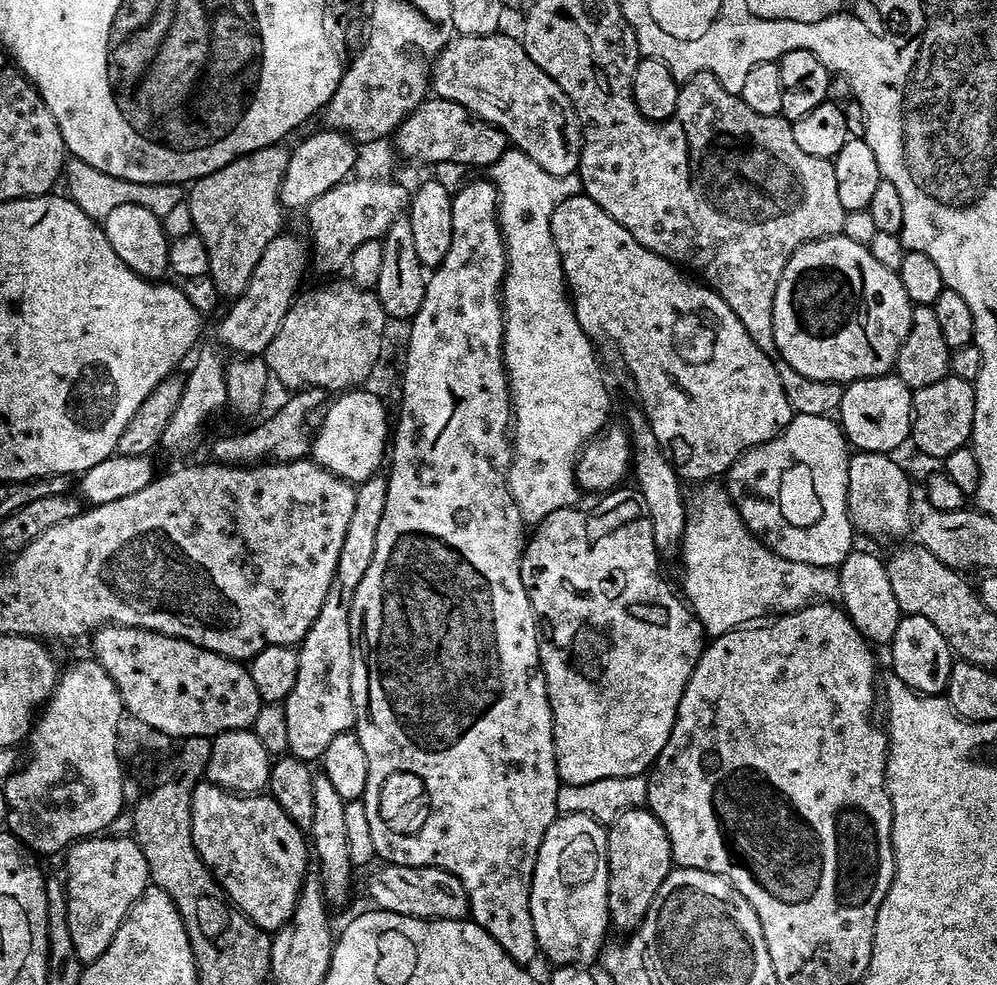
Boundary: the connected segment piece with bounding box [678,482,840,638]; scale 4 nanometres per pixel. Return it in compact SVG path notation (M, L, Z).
M704 482L696 493L690 496L688 521L684 526L684 538L680 541L678 559L684 567L684 592L686 601L693 614L700 620L709 637L721 636L732 628L739 628L749 622L759 621L769 614L796 612L808 604L827 601L840 590L840 573L836 568L810 566L806 562L792 562L771 552L759 536L748 531L738 510L732 505L727 491L716 482Z

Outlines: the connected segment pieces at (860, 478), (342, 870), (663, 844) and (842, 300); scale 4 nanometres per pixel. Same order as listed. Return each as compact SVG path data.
M859 450L853 451L848 457L848 517L852 519L853 529L857 533L860 532L864 536L869 536L872 540L896 540L892 542L900 542L911 533L912 523L910 522L910 502L912 501L912 489L914 487L913 481L908 481L908 476L904 473L904 468L898 461L886 452L861 452Z
M322 770L312 773L314 786L314 818L307 831L310 833L310 848L314 853L314 860L320 863L320 889L324 891L324 898L329 905L344 904L348 900L348 891L352 888L352 872L354 866L350 862L350 850L346 847L346 802L337 788L326 778Z
M647 807L630 808L618 814L615 821L607 825L608 833L608 919L611 927L635 930L642 922L650 902L672 871L670 838Z
M842 234L839 236L823 236L798 246L798 250L794 250L794 254L790 254L790 258L782 270L782 278L778 282L778 290L774 294L774 310L772 311L772 329L774 330L776 352L779 359L794 370L798 370L798 374L802 374L811 380L821 380L827 384L846 385L851 384L853 380L861 380L862 378L887 376L893 371L898 350L910 330L913 307L912 299L906 294L906 290L902 290L900 273L894 270L886 270L886 266L882 266L882 262L878 262L878 258L874 258L874 254L870 254L866 244L854 242L854 238L846 238Z

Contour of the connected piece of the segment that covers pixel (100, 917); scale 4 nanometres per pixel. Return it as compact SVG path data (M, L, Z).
M97 834L76 841L67 849L67 856L64 868L68 871L66 891L70 938L82 962L97 960L106 946L110 946L114 934L118 934L118 926L122 926L132 903L150 883L146 858L131 835L109 834Z

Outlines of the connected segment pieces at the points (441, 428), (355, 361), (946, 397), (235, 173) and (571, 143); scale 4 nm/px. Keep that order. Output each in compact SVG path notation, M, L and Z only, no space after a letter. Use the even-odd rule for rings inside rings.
M484 178L484 180L472 180L472 181L470 181L470 182L469 182L469 184L464 184L464 185L462 185L462 186L461 186L461 188L460 188L460 189L458 189L458 190L457 190L457 189L455 189L455 191L453 191L453 192L452 192L452 229L451 229L451 230L450 230L450 250L446 250L446 258L442 258L442 262L441 262L441 263L440 263L440 264L439 264L439 265L438 265L438 267L437 267L437 268L434 268L434 269L431 269L431 272L430 272L430 275L429 275L429 276L428 276L428 277L427 277L427 284L426 284L426 286L425 286L425 293L424 293L424 295L423 295L423 299L422 299L422 304L421 304L421 308L420 308L420 309L419 309L419 310L418 310L418 312L417 312L417 314L416 314L416 316L413 316L413 317L412 317L412 319L411 319L411 320L410 320L410 323L409 323L409 324L408 324L408 325L407 325L407 327L409 327L409 328L408 328L408 349L406 349L406 350L405 350L405 352L404 352L404 377L402 377L402 378L401 378L401 380L400 380L400 417L398 417L398 418L397 418L397 420L396 420L396 417L395 417L395 420L394 420L394 431L393 431L393 432L392 432L392 433L391 433L391 436L390 436L390 463L389 463L389 464L388 464L388 465L387 465L387 468L388 468L388 467L389 467L389 468L388 468L388 472L387 472L387 468L386 468L386 479L387 479L387 481L388 481L388 489L387 489L387 490L386 490L386 510L382 510L382 522L378 522L378 538L377 538L377 539L376 539L376 541L375 541L375 542L374 542L374 558L370 558L370 566L366 566L366 574L362 574L362 582L358 582L358 590L354 590L354 598L353 598L353 599L352 599L352 605L351 605L351 606L350 606L350 638L351 638L351 639L352 639L352 669L351 669L351 670L350 670L350 694L351 694L351 695L352 695L352 705L353 705L353 706L354 706L354 710L355 710L355 711L356 711L356 723L355 723L355 725L354 725L354 731L355 731L355 733L356 733L356 737L357 737L357 738L358 738L358 742L362 742L362 750L366 750L366 766L367 766L367 767L368 767L368 769L367 769L367 770L366 770L366 790L365 790L365 791L364 791L364 794L363 794L363 797L362 797L362 799L363 799L363 801L364 801L364 805L365 805L365 806L366 806L366 818L367 818L367 819L368 819L368 823L369 823L369 825L370 825L370 835L372 835L372 838L373 838L373 841L374 841L374 850L375 850L375 851L376 851L376 854L377 854L377 857L379 857L379 859L380 859L380 860L381 860L381 861L382 861L382 860L383 860L383 859L384 859L384 861L383 861L383 863L384 863L384 864L385 864L385 865L390 865L390 864L397 864L397 865L398 865L398 866L414 866L414 867L415 867L415 868L441 868L441 869L442 869L442 870L446 870L446 871L447 871L447 872L449 872L449 873L450 873L450 874L454 874L454 878L458 878L458 882L462 882L462 886L466 886L466 894L467 894L467 895L468 895L468 911L469 911L469 913L470 913L470 916L471 916L471 919L472 919L472 920L473 920L473 921L474 921L474 923L476 923L476 924L477 924L477 925L478 925L478 926L482 926L482 930L486 930L486 934L490 934L490 938L494 938L494 942L498 942L498 946L502 946L502 950L506 950L506 954L510 954L510 958L514 958L514 959L515 959L515 960L516 960L516 961L518 961L518 963L519 963L519 964L522 964L522 965L525 965L525 966L528 966L528 965L531 965L531 963L530 963L530 962L531 962L531 960L532 960L532 959L534 959L534 958L535 958L535 959L537 959L537 956L538 956L538 949L537 949L537 947L536 947L536 935L535 935L535 934L534 934L534 922L533 922L533 921L532 921L532 911L531 911L531 910L530 910L530 902L531 902L531 901L532 901L532 871L533 871L533 870L534 870L534 866L535 866L535 865L536 865L536 855L537 855L537 854L538 854L538 850L539 850L539 849L540 849L540 847L541 847L541 846L542 846L542 838L543 838L543 837L544 837L544 835L545 835L545 834L546 834L546 830L547 830L547 829L548 829L548 827L549 827L549 826L550 826L550 825L552 825L552 824L553 824L553 823L554 823L554 822L555 822L555 821L556 821L556 818L557 818L557 815L558 815L558 813L557 813L557 811L556 811L556 803L557 803L557 802L558 802L558 790L559 790L559 788L560 788L560 786L561 786L561 785L562 785L562 781L561 781L561 779L560 779L560 775L559 775L559 774L558 774L558 770L557 770L557 769L556 769L556 755L555 755L555 754L554 754L554 734L553 734L553 733L552 733L552 711L551 711L551 710L550 710L550 702L549 702L549 701L548 701L548 691L547 691L547 690L546 690L546 682L545 682L545 681L544 681L544 671L542 671L542 669L541 669L541 668L540 668L540 642L541 642L541 638L540 638L540 634L539 634L539 631L538 631L538 621L537 621L537 619L536 619L536 612L535 612L535 611L534 611L534 609L533 609L533 608L532 608L532 603L531 603L531 602L530 602L530 598L529 598L529 597L528 597L528 595L527 595L527 594L526 594L526 586L522 586L522 578L521 578L521 577L520 577L520 557L521 557L521 556L523 556L523 555L524 555L524 546L525 546L525 543L526 543L526 525L525 525L525 522L524 522L524 519L522 519L522 517L520 517L520 515L519 515L519 514L518 514L518 506L514 506L514 498L513 498L513 497L512 497L512 495L511 495L511 494L510 494L510 490L509 490L509 489L508 489L508 468L509 468L509 466L510 466L510 465L512 465L512 445L511 445L511 443L510 443L510 421L511 421L511 420L512 420L512 398L511 398L511 395L510 395L510 393L509 393L509 391L508 391L508 374L507 374L507 372L505 372L505 371L504 371L504 305L503 305L503 303L502 303L502 289L503 289L503 286L504 286L504 272L505 272L505 271L506 271L506 269L507 269L507 268L508 268L508 255L507 255L507 254L506 254L506 250L505 250L505 249L504 249L504 235L502 235L502 234L501 234L501 232L500 232L500 217L499 217L499 215L498 215L498 209L499 209L499 207L500 207L500 197L499 197L499 196L497 196L497 194L496 194L496 186L495 186L495 184L493 184L493 183L492 183L492 181L491 181L491 179L488 179L488 178Z
M334 278L332 282L328 282L316 289L312 288L307 291L305 289L302 293L299 293L296 299L293 301L291 307L288 308L286 317L283 318L279 324L279 328L274 337L270 340L266 350L261 353L271 379L276 380L284 388L329 388L332 394L339 394L345 390L355 389L357 386L364 386L368 379L372 376L372 371L376 368L376 363L379 362L382 354L382 348L384 346L384 334L386 332L386 324L388 324L388 317L385 314L385 310L382 308L382 304L377 298L373 289L366 289L359 287L351 280L344 278L344 280L336 280L340 278Z
M951 374L938 382L915 389L912 394L911 443L916 443L918 451L937 458L949 456L954 454L954 450L965 447L972 438L975 401L976 390L973 381Z
M271 144L230 161L214 170L214 174L191 181L187 189L188 216L208 255L207 279L227 298L241 296L248 289L250 274L254 274L262 250L270 246L275 236L281 235L280 223L285 213L280 202L280 187L286 174L288 154L287 147Z
M515 35L462 36L449 40L432 63L430 88L441 100L458 102L502 129L546 174L565 176L580 166L580 120L562 90L526 54Z

